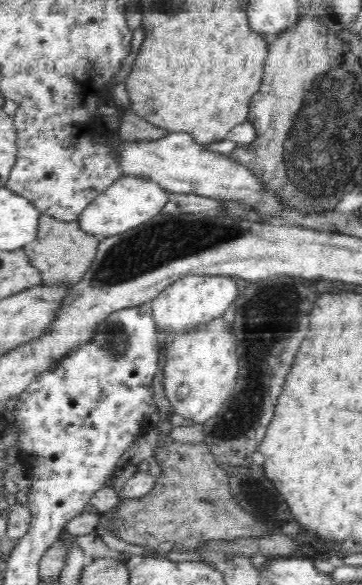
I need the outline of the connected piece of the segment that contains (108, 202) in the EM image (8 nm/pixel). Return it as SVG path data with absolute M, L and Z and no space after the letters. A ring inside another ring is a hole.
M121 175L101 195L97 195L78 217L80 228L100 239L119 235L153 219L169 201L170 193L147 175Z

